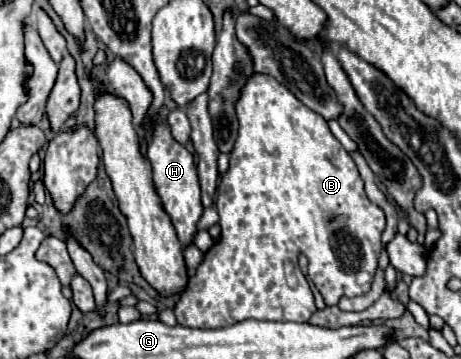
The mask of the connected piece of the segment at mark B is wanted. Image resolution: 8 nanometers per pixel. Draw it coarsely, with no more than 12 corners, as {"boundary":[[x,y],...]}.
{"boundary":[[273,76],[235,104],[189,328],[365,294],[385,214]]}

